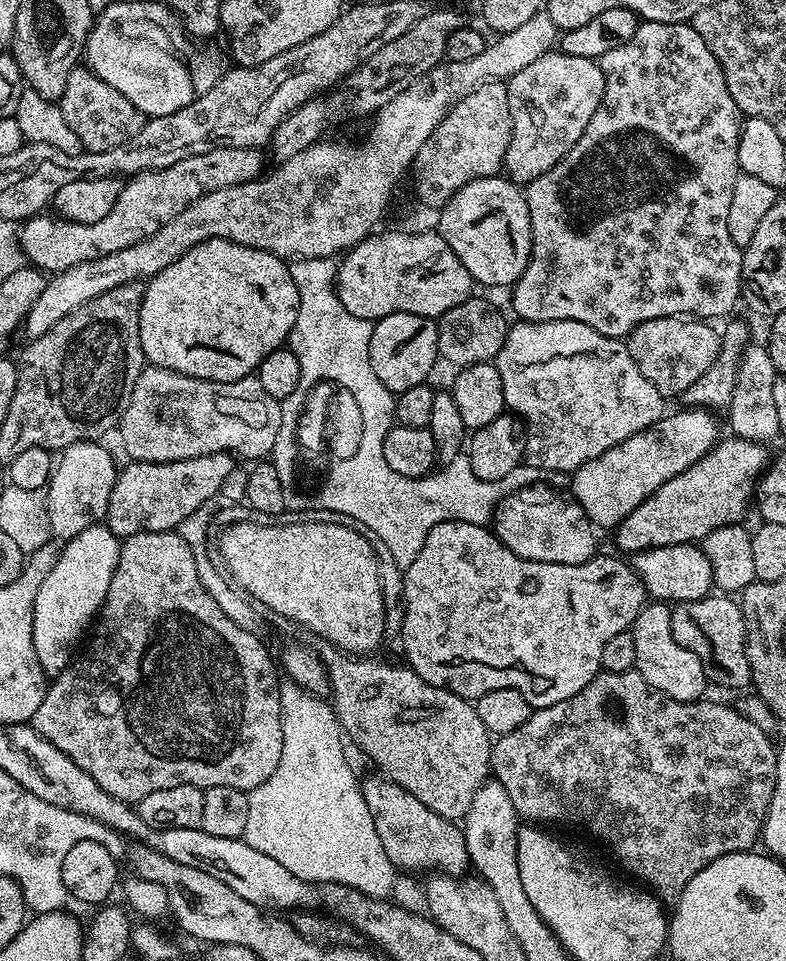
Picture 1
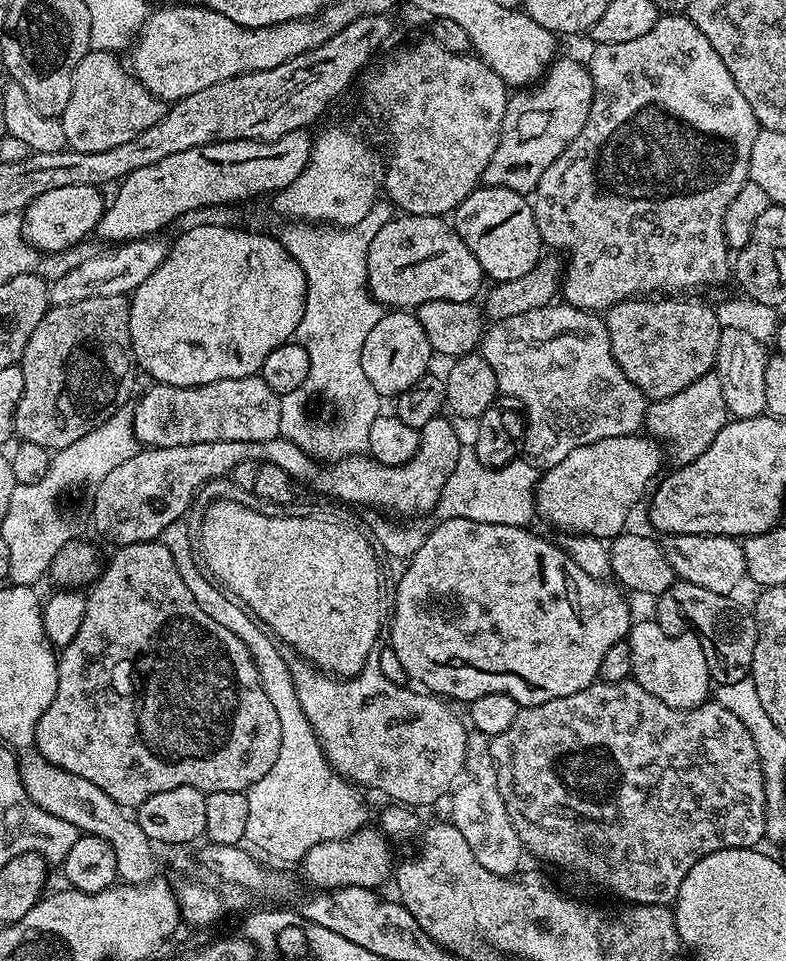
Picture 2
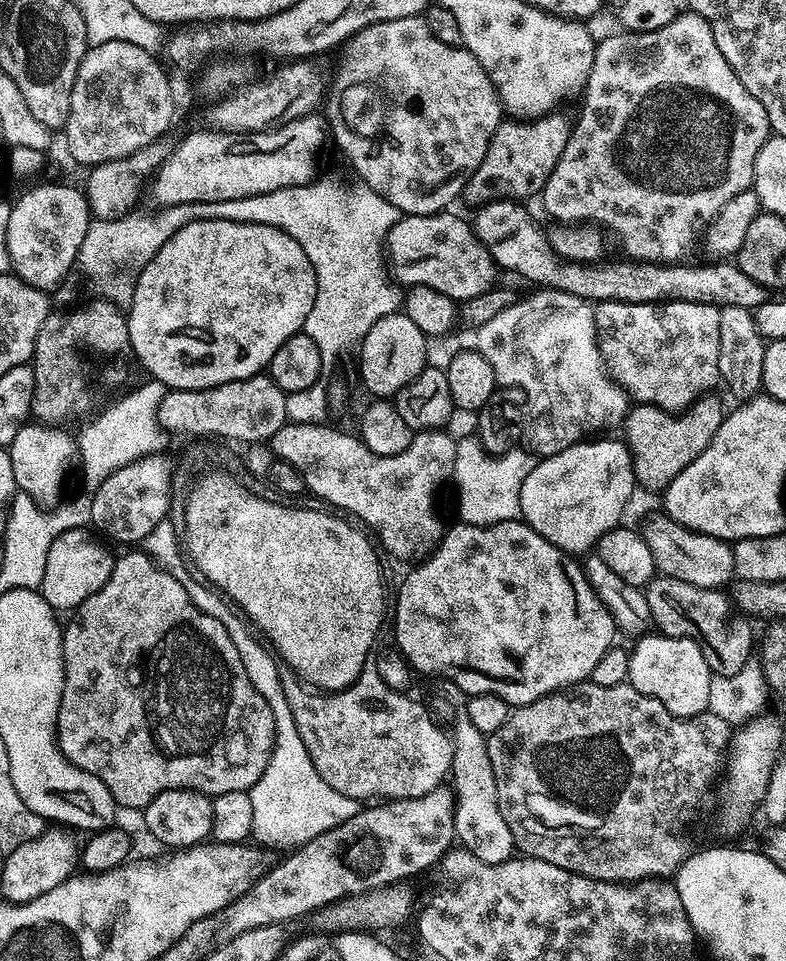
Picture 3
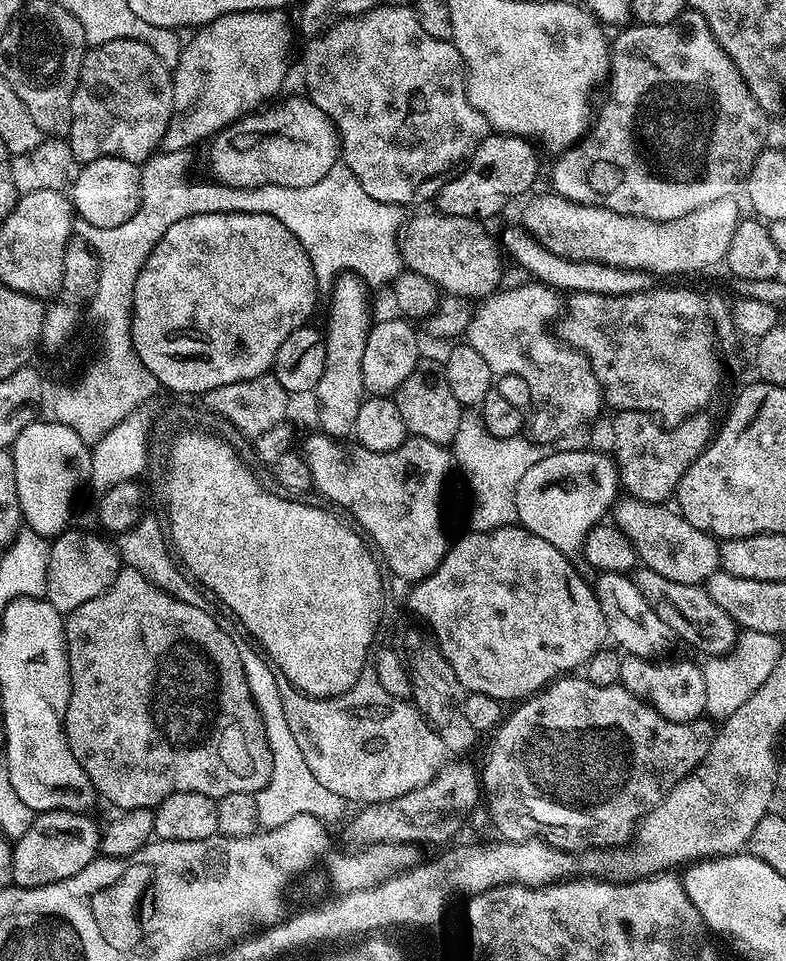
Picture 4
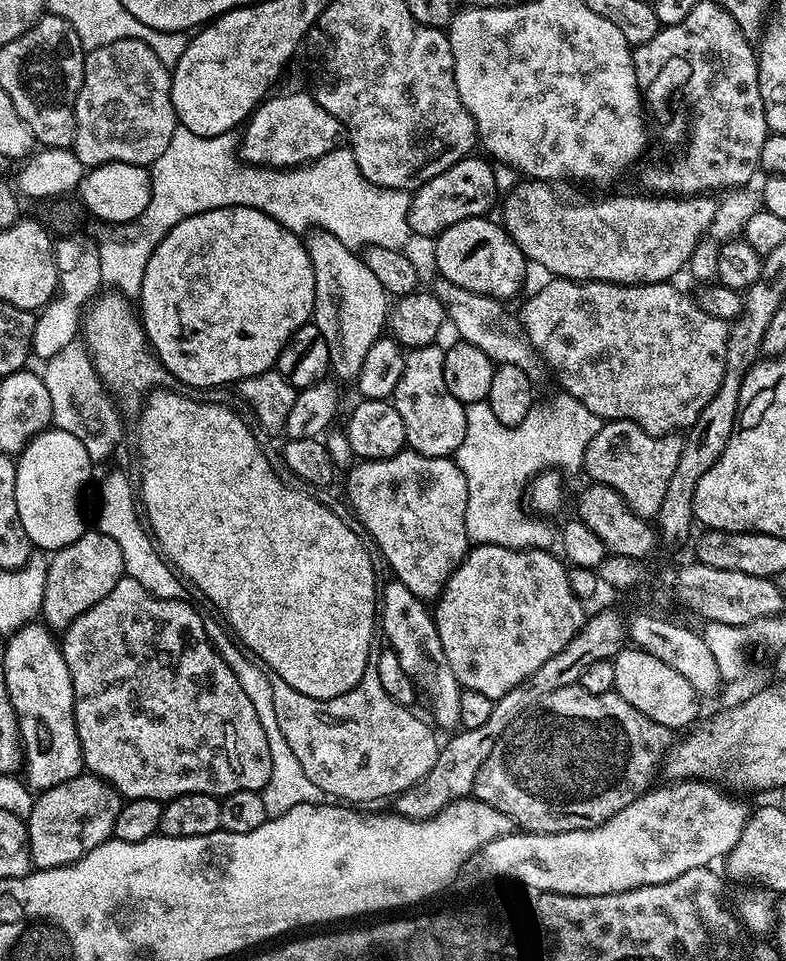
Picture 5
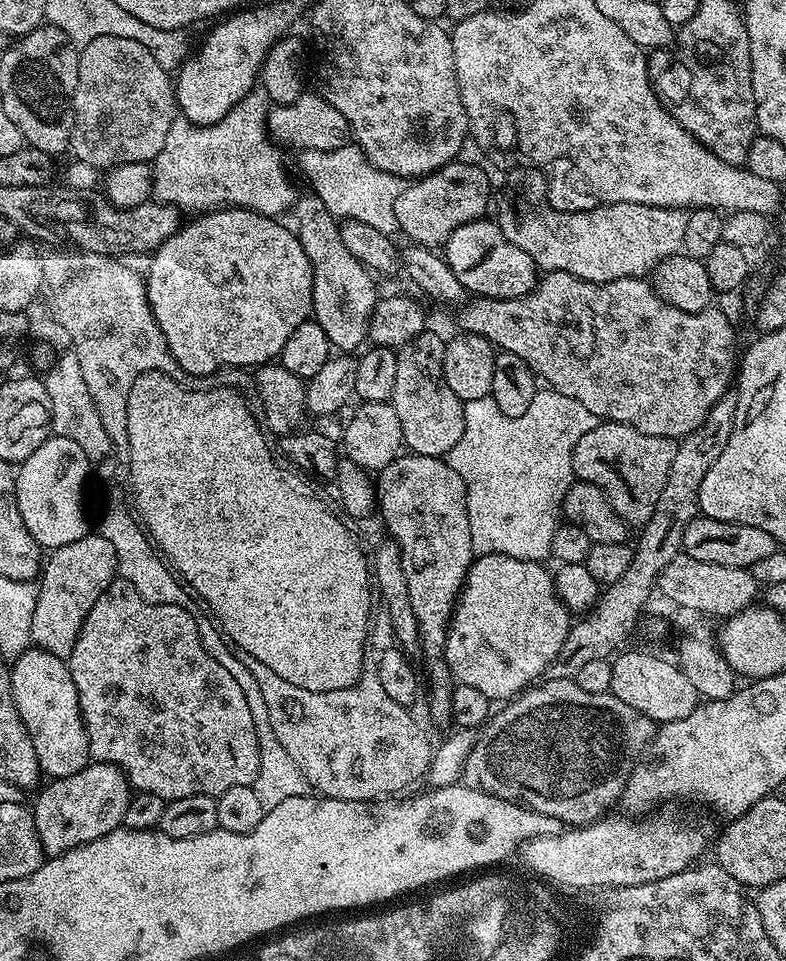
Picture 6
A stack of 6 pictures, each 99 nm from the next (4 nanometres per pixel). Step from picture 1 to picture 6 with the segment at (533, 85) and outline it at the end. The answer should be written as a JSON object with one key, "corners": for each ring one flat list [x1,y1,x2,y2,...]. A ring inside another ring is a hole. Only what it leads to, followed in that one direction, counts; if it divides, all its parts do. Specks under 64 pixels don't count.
{"corners":[[453,162,428,176,422,176,405,183,394,202,392,219,397,229,401,228,416,246,435,249,442,246,458,230,470,222,481,219,489,211,488,195,494,189,488,183,488,175,478,166]]}

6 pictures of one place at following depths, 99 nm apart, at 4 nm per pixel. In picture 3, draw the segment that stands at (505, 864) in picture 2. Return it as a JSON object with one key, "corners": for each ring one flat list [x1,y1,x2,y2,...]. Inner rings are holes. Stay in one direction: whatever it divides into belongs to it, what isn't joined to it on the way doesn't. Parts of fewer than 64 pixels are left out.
{"corners":[[440,678,436,682,432,688,431,711,441,721,452,723,450,784,456,793,456,840,467,852,474,854,474,858,487,864,501,864,513,859,514,841,510,826,506,826,506,818,502,818,502,810,498,810,498,786,494,782,494,766,490,766,488,741,466,714,466,693,453,680]]}

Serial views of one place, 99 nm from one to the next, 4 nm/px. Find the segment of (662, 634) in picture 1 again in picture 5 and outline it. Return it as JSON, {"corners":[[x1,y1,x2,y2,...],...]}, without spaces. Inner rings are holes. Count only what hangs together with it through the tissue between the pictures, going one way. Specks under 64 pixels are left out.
{"corners":[[625,646,611,661,614,666,614,691,626,698,634,710,646,714,646,718,658,722,658,726,673,730,687,729,697,723,696,715,700,712,702,700,685,675,678,674,673,667,666,666,666,663,635,646]]}

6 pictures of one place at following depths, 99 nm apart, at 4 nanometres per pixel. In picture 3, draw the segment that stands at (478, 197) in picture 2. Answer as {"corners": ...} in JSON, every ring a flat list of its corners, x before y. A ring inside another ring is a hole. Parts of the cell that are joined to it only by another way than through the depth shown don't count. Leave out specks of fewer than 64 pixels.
{"corners":[[496,200,492,204,483,205,479,209,480,212,474,219,474,227,476,229,477,238,484,243,486,250,492,256,492,260,495,262,497,269,503,270,504,268,508,272,517,272,524,280,529,280,532,286,539,286,541,289,553,288,554,290,562,290,566,294,574,294,578,298,587,300,589,302,599,302,602,300,613,300,614,302,634,302,635,304,662,304,666,300,677,300,678,302,698,302,699,304,715,304,717,308,724,307,739,307,747,310,755,310,758,306,762,306,770,298,770,290,766,286,762,286,758,282,754,282,754,278,746,278,746,274,742,274,742,270,735,262,708,262,712,264,688,264,689,262,649,262,646,260,633,260,631,258,623,258,624,260,612,260,609,264,605,262,585,262,582,260,567,260,565,256,558,255,550,246,548,241,547,231,532,221,530,213,524,209,523,203,515,200]]}

